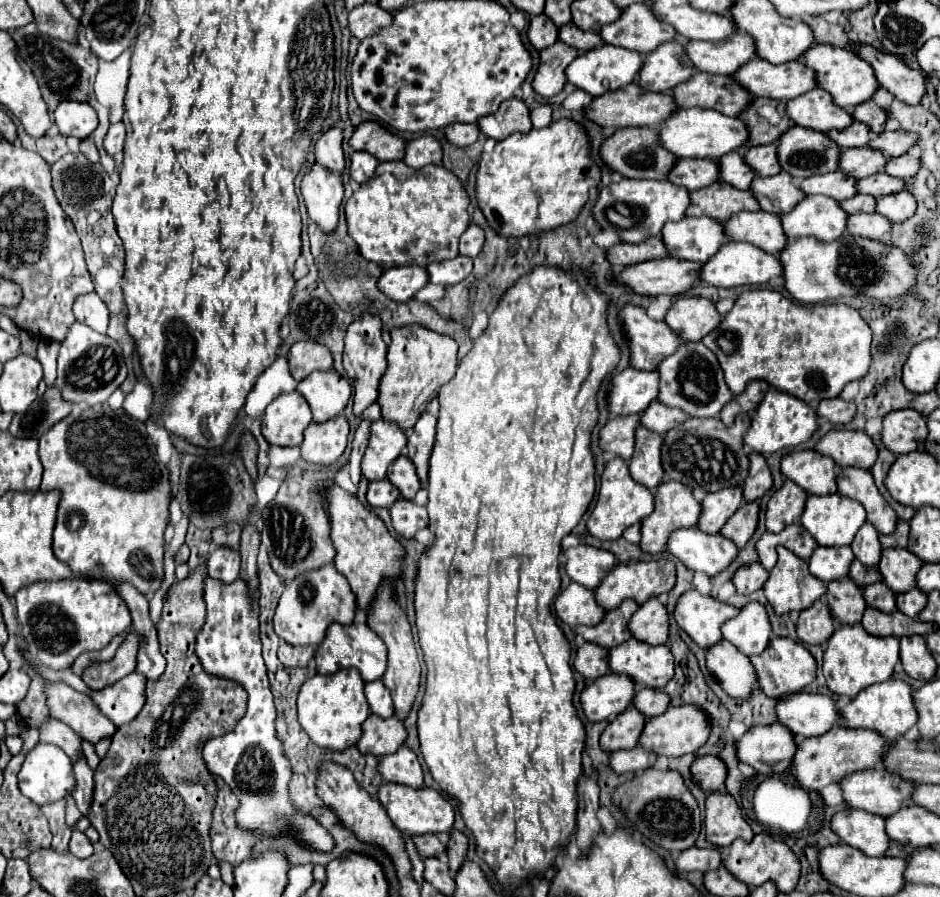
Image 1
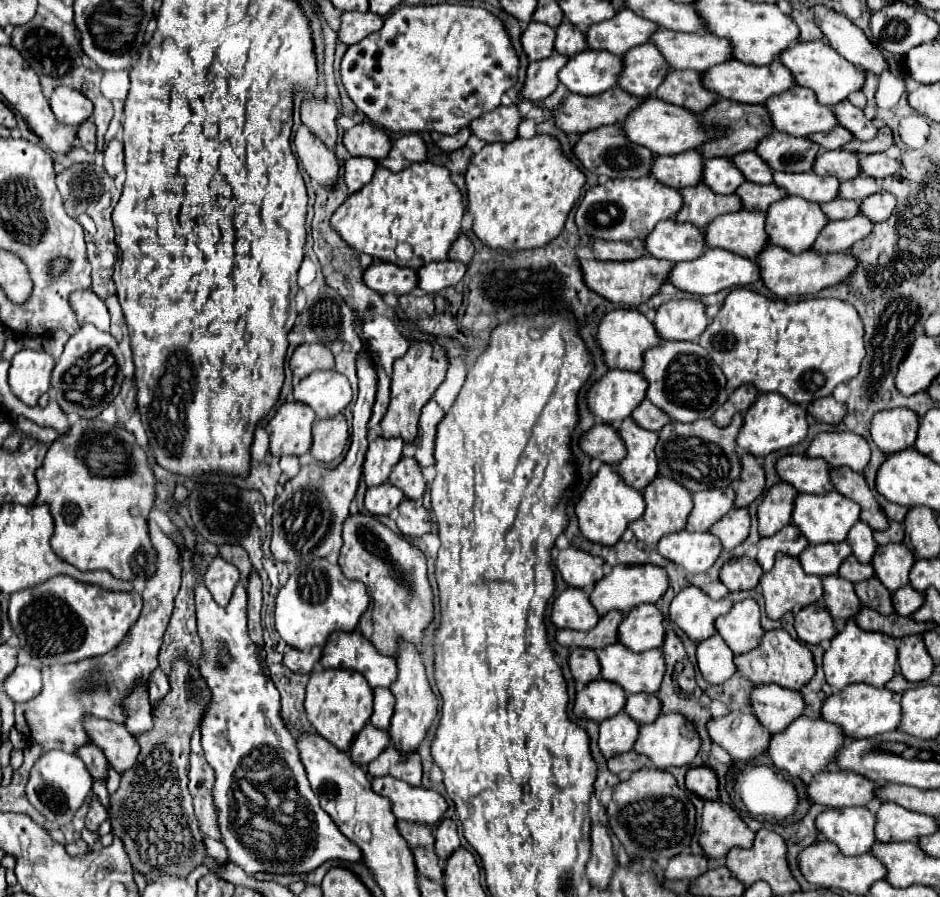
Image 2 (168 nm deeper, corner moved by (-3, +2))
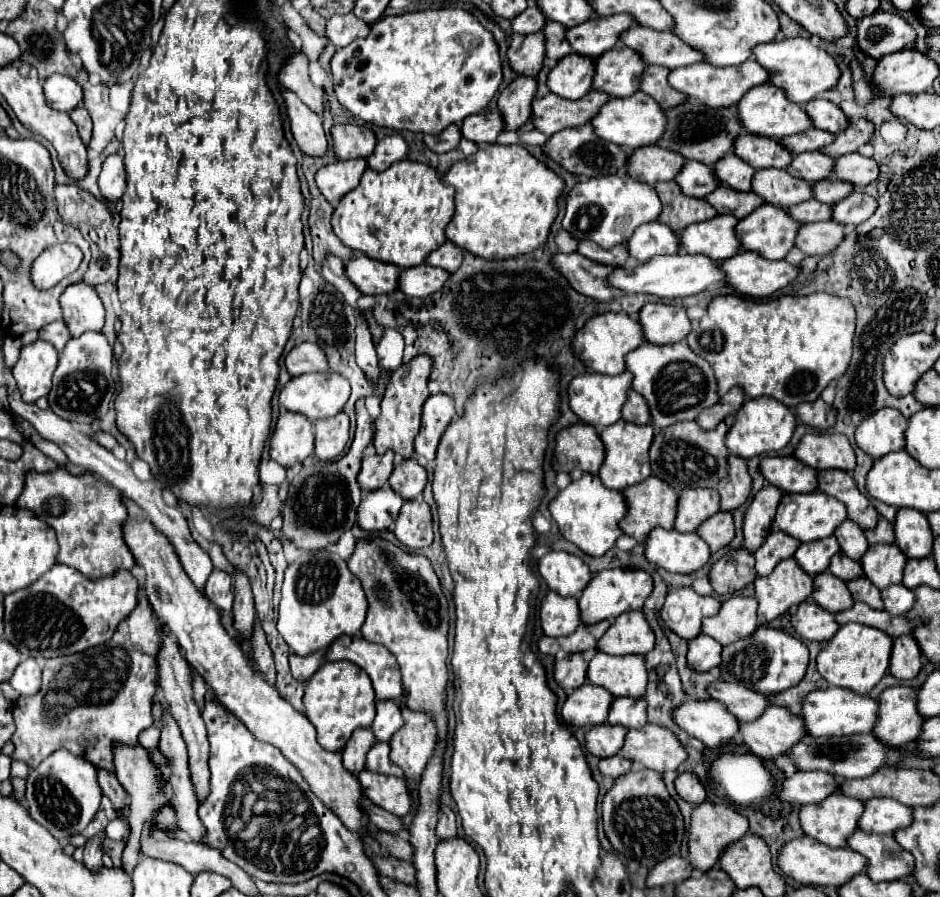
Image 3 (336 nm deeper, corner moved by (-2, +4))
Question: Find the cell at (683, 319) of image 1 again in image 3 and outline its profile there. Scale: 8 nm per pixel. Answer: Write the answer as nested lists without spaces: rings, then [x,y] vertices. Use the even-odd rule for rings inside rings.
[[[646,303],[640,309],[638,323],[644,331],[644,339],[652,345],[678,343],[686,337],[686,333],[690,333],[686,309],[664,303]]]

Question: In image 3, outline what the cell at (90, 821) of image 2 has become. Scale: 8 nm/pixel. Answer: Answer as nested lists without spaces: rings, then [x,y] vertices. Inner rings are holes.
[[[98,833],[94,839],[90,839],[84,847],[84,859],[82,863],[86,865],[86,869],[90,869],[92,873],[98,873],[102,869],[102,851],[100,851],[100,843],[104,839],[104,833]]]

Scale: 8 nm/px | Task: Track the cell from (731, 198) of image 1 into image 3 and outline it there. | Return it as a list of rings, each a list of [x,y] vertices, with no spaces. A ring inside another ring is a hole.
[[[674,181],[656,183],[654,191],[662,201],[662,213],[658,215],[658,221],[668,225],[674,233],[680,233],[686,225],[716,217],[716,209],[710,209],[704,199],[682,195]]]

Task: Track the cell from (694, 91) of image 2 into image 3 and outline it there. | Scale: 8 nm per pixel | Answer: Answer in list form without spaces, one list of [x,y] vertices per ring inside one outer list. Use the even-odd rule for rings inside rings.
[[[648,65],[640,77],[640,91],[650,95],[662,109],[670,109],[670,105],[678,105],[678,101],[684,101],[682,93],[670,89],[670,85],[666,83],[670,69],[666,67],[656,67],[656,65]]]

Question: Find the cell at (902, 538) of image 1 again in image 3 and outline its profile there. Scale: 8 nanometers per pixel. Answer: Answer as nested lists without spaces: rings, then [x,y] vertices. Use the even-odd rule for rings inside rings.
[[[880,519],[876,529],[866,531],[864,533],[870,545],[878,545],[878,543],[894,543],[894,529],[886,519]]]

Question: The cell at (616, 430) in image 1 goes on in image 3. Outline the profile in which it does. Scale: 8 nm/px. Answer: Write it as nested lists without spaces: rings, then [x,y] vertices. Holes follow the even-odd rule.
[[[584,423],[564,427],[556,435],[554,453],[556,459],[552,461],[552,467],[556,473],[580,469],[584,473],[598,475],[598,469],[604,461],[604,445],[596,429],[590,429],[590,425]]]

